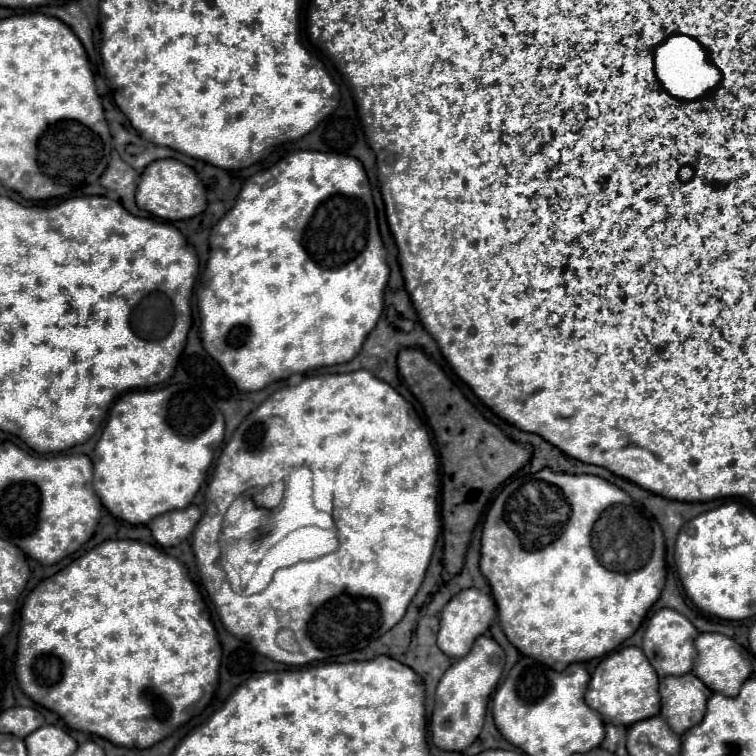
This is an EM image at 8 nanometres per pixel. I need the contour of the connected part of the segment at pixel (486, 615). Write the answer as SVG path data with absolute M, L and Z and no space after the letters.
M476 588L462 590L442 610L442 622L440 622L440 630L438 630L438 648L450 658L466 656L470 652L470 646L474 644L474 640L490 628L494 616L496 616L496 606L488 594L484 594Z

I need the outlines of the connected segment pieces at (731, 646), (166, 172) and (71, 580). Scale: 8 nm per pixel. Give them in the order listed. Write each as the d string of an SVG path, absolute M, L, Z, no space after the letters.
M706 632L706 634L700 634L694 642L696 650L698 650L698 656L696 656L696 662L694 662L694 674L698 678L702 678L702 682L712 690L712 692L720 692L724 696L738 696L740 692L740 686L750 678L752 674L752 664L750 664L750 658L748 654L742 650L742 646L738 646L732 638L724 636L724 634L712 634L712 632Z
M164 158L164 160L156 160L150 166L146 166L142 180L138 184L138 190L136 190L136 204L142 210L148 210L162 220L174 222L174 220L186 220L186 218L200 214L206 208L206 198L190 166L178 160L172 160L172 158Z
M106 540L86 552L84 556L76 558L72 564L68 564L64 570L54 574L52 578L42 580L24 600L22 606L22 624L20 624L20 636L18 636L18 660L16 660L16 678L20 682L20 688L28 698L32 698L36 704L54 710L62 716L62 720L82 732L98 734L118 746L126 748L150 748L156 742L170 736L176 728L198 716L208 702L214 696L214 690L218 686L218 666L220 666L220 642L216 638L216 630L210 622L210 614L206 610L206 604L196 590L194 582L188 578L186 568L180 560L168 556L156 546L138 542L138 540Z

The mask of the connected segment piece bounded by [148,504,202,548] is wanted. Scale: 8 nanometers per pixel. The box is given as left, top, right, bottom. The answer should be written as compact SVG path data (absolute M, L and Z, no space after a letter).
M190 504L188 508L182 510L170 510L158 518L154 518L148 528L152 530L154 540L160 546L178 546L182 540L186 540L190 536L190 532L194 530L196 522L200 520L202 512L196 504Z

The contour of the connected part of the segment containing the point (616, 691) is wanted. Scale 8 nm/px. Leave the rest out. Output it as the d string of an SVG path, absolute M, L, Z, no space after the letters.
M626 646L608 654L594 670L592 680L586 692L586 704L600 712L602 718L610 724L630 726L644 718L652 718L660 712L660 694L658 694L658 676L650 666L648 658L638 646Z

